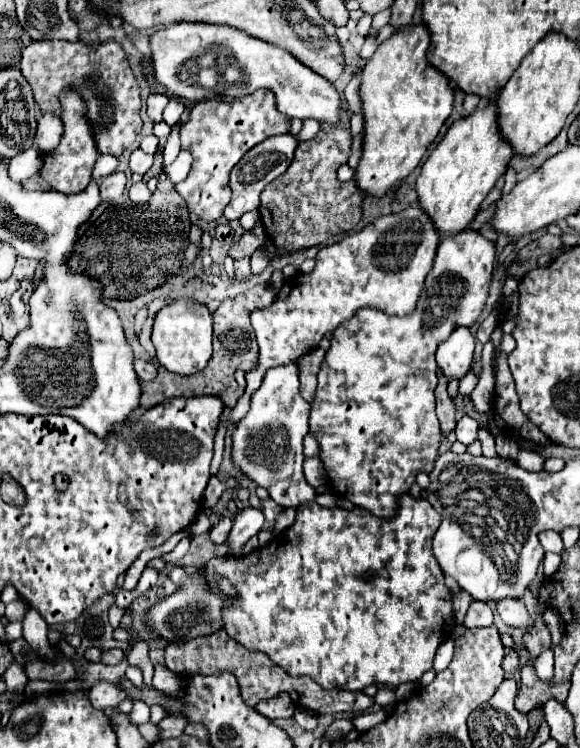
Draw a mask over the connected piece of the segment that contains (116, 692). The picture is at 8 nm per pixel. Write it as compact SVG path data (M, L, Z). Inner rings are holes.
M102 681L90 689L88 699L94 705L94 709L106 709L106 707L118 707L126 699L126 693L118 689L114 683Z

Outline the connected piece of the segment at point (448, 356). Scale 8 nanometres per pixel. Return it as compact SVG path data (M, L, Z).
M458 327L444 343L440 343L440 349L436 351L436 361L448 383L454 379L460 381L470 371L474 341L476 339L472 337L468 327Z

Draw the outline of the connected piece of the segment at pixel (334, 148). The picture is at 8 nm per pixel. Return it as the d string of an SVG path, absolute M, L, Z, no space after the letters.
M342 107L342 125L320 125L320 131L314 139L298 145L298 149L294 151L294 161L292 161L290 169L286 169L286 173L282 173L282 177L278 177L278 181L266 185L266 189L262 191L262 203L258 207L260 221L268 233L268 237L272 241L278 241L278 245L282 245L282 249L286 249L288 253L318 247L318 245L326 243L330 237L346 233L358 225L358 221L362 217L362 209L360 209L362 193L358 191L354 181L342 183L336 177L338 167L348 161L350 145L352 145L350 113L346 107Z

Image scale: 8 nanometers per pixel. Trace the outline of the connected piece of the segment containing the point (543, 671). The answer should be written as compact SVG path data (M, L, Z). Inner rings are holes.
M544 651L540 653L540 657L536 659L536 673L540 679L552 679L552 673L554 673L554 661L552 661L552 651Z

